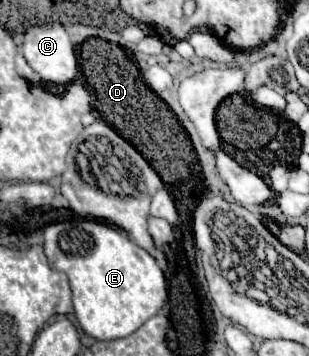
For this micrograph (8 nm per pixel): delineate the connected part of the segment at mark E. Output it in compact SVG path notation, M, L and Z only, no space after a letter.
M57 222L43 228L43 250L49 260L49 266L57 272L67 274L71 286L71 300L73 300L73 314L77 324L85 334L95 340L119 340L133 334L141 328L151 316L155 316L161 306L167 302L167 284L161 268L157 266L155 258L133 244L121 230L99 224L99 222Z

